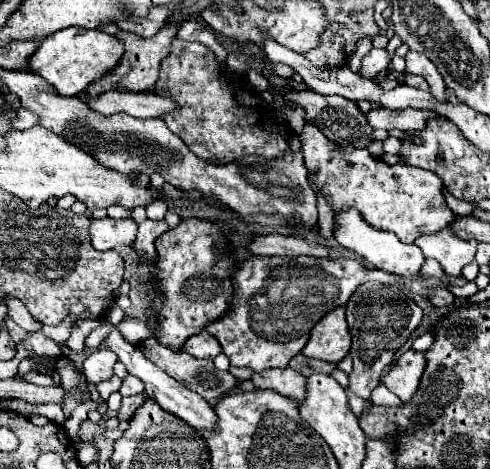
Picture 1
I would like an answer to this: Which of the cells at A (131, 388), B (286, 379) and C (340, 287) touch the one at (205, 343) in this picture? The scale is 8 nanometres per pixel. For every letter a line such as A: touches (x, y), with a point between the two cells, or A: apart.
A: apart
B: apart
C: touches (215, 337)

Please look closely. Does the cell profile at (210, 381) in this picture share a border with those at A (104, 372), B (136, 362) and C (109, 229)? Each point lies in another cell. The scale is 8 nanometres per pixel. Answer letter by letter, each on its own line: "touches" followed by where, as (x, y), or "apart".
A: apart
B: touches (172, 376)
C: apart

